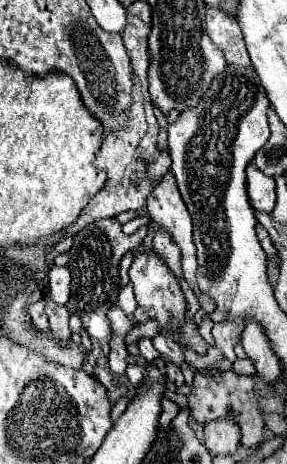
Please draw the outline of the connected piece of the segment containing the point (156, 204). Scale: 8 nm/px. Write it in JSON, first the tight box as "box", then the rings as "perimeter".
{"box":[146,172,216,314],"perimeter":[[[168,172],[168,174],[156,184],[154,194],[150,194],[150,200],[148,200],[146,210],[148,210],[150,218],[152,218],[158,226],[166,228],[166,230],[172,234],[172,240],[180,246],[180,250],[182,250],[182,270],[184,270],[186,282],[192,286],[194,294],[198,296],[202,310],[206,310],[206,314],[214,312],[214,308],[216,308],[214,302],[212,302],[206,294],[202,294],[202,292],[198,290],[198,286],[196,286],[196,248],[194,248],[194,242],[192,242],[192,218],[190,218],[190,214],[188,214],[188,210],[186,210],[186,204],[184,204],[184,200],[182,200],[180,192],[178,192],[176,178],[174,178],[172,172]]]}

